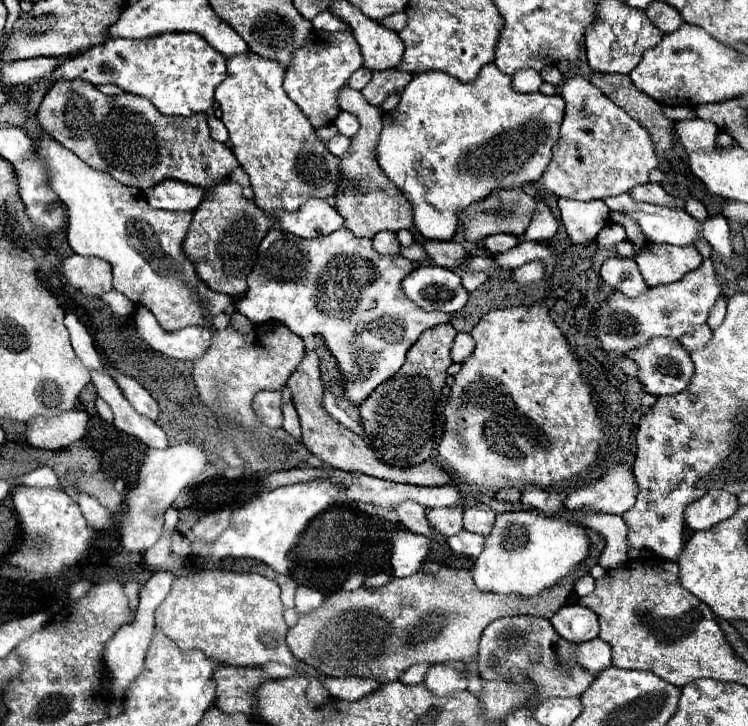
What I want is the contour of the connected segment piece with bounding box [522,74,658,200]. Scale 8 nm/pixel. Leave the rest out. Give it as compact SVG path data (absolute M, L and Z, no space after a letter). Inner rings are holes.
M578 74L570 76L562 84L562 98L566 102L566 114L560 126L560 140L556 148L552 150L554 154L552 162L538 182L526 184L522 190L530 196L534 192L550 190L556 196L572 198L572 200L604 200L608 196L630 192L638 184L646 184L650 170L658 166L654 146L652 146L648 132L636 120L632 120L622 108L618 108L612 100L608 100L596 86L592 86L586 78Z

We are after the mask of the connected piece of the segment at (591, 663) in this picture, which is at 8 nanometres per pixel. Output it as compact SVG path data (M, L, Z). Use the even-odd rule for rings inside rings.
M600 638L582 642L582 644L574 646L574 660L578 662L580 668L590 672L592 676L600 676L602 670L612 666L610 644Z

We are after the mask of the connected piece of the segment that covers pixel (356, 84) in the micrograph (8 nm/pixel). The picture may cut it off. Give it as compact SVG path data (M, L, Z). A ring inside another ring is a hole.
M360 68L360 70L356 70L356 72L350 76L348 86L354 88L354 90L362 90L362 88L370 82L370 78L372 78L372 72L370 72L368 68Z

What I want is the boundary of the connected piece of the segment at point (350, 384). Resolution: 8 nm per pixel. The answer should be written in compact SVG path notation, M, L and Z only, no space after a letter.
M272 228L258 248L256 266L246 278L248 292L236 302L236 310L254 324L278 320L298 336L322 336L328 350L338 362L338 370L342 372L346 398L354 406L360 406L370 392L374 392L382 382L386 382L402 368L406 352L424 330L434 328L436 324L466 318L466 314L442 314L418 308L402 292L402 280L412 274L414 268L418 268L418 264L400 254L378 254L372 248L372 240L356 238L348 228L340 228L328 236L314 240L304 240Z

